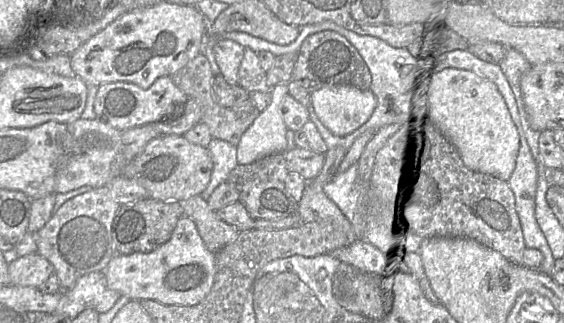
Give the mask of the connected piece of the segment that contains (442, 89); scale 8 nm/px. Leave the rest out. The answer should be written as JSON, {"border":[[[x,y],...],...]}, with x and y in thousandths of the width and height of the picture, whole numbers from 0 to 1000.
{"border":[[[810,217],[739,279],[725,310],[727,368],[777,402],[805,452],[824,517],[837,533],[901,563],[915,514],[922,421],[881,269],[839,223]]]}

